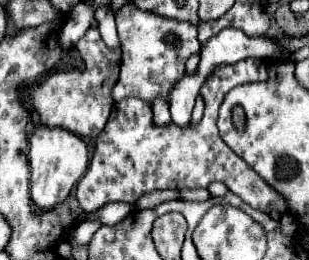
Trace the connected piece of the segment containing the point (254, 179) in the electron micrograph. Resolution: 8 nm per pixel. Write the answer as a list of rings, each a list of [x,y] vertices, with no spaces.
[[[251,57],[239,61],[237,65],[215,67],[213,75],[207,77],[200,90],[205,102],[201,123],[187,127],[175,127],[173,123],[169,123],[169,127],[155,127],[151,107],[141,99],[123,99],[115,103],[105,131],[95,141],[95,153],[87,175],[83,175],[77,185],[77,199],[83,211],[95,213],[113,201],[135,203],[141,195],[157,189],[195,189],[207,187],[213,181],[221,181],[251,207],[265,213],[271,213],[273,209],[285,213],[287,205],[283,197],[263,183],[263,179],[225,145],[217,129],[217,111],[223,103],[223,97],[237,85],[265,79],[265,59]]]

